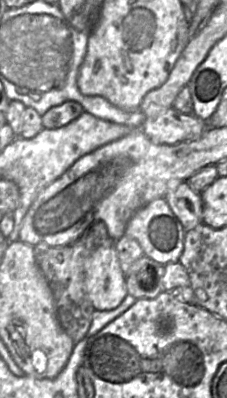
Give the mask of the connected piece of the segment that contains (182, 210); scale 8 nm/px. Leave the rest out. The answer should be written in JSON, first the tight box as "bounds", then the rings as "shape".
{"bounds":[164,180,204,231],"shape":[[[186,180],[173,183],[164,198],[186,231],[204,224],[201,195],[192,189]]]}

